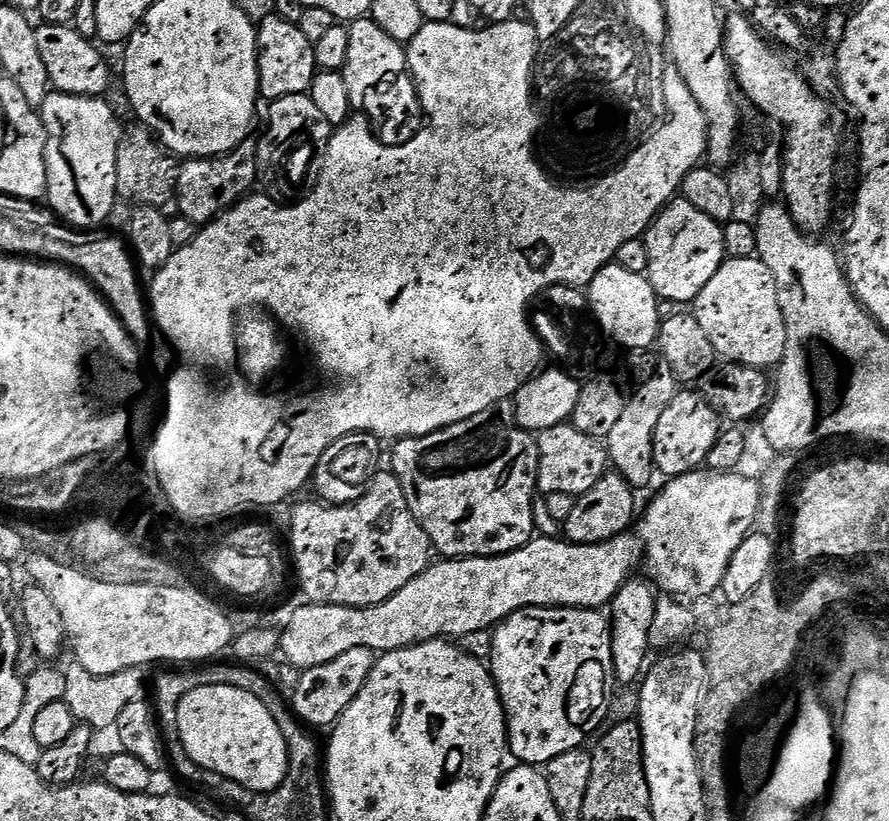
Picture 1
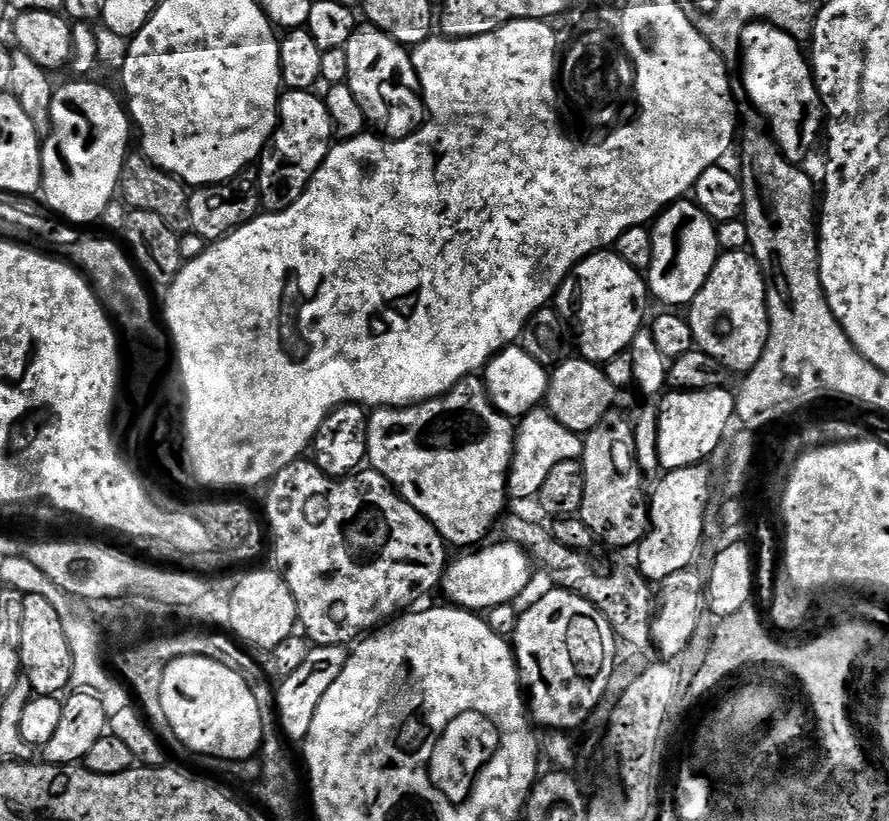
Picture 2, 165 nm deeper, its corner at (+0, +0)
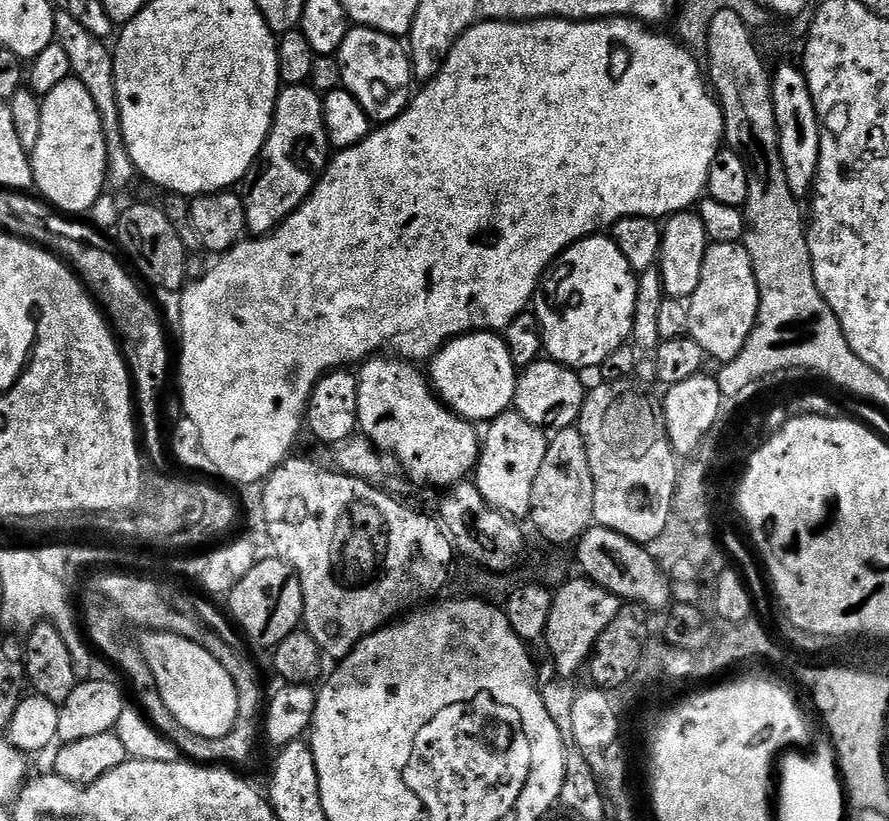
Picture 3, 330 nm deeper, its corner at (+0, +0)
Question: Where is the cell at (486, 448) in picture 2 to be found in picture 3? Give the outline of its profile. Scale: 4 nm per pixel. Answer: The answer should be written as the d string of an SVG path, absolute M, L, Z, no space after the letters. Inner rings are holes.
M369 358L359 365L357 379L357 422L358 432L381 453L396 456L404 472L416 484L433 484L436 488L451 489L461 483L464 476L473 471L480 457L481 437L471 423L457 416L445 406L439 395L430 387L430 380L419 372L417 365L400 358Z

